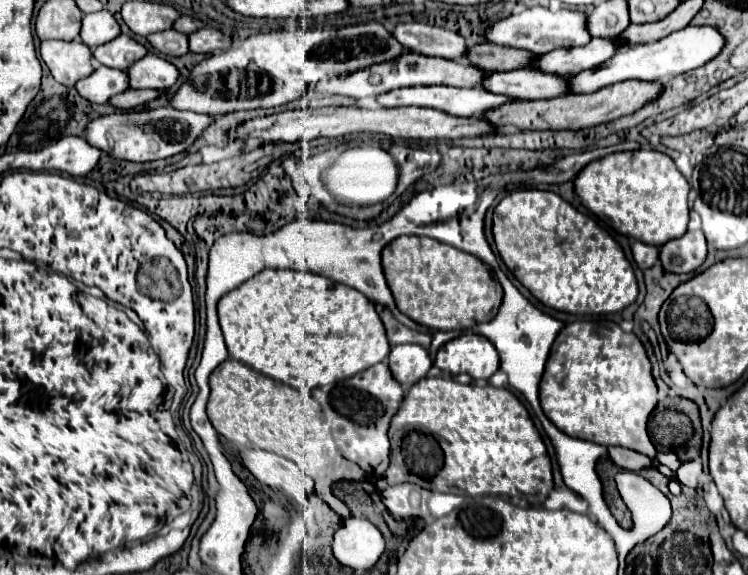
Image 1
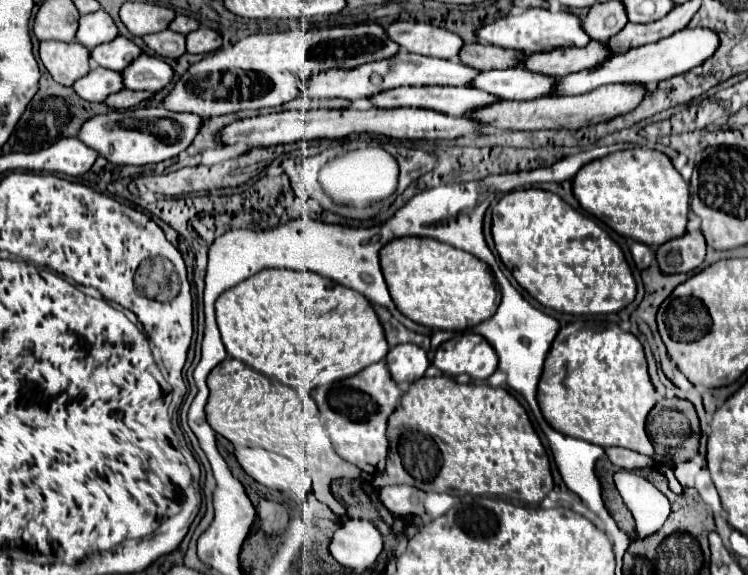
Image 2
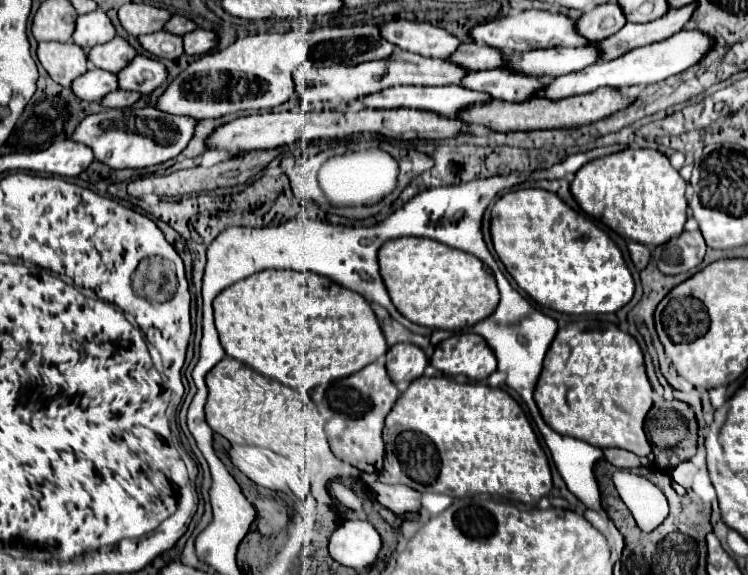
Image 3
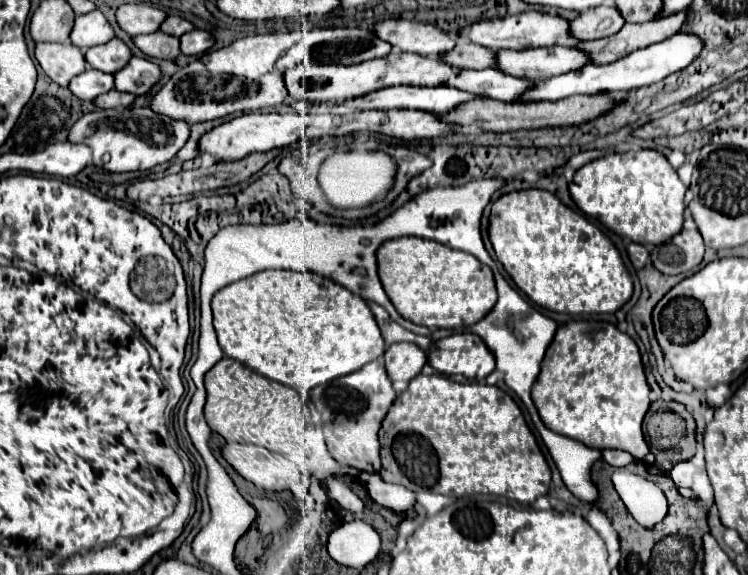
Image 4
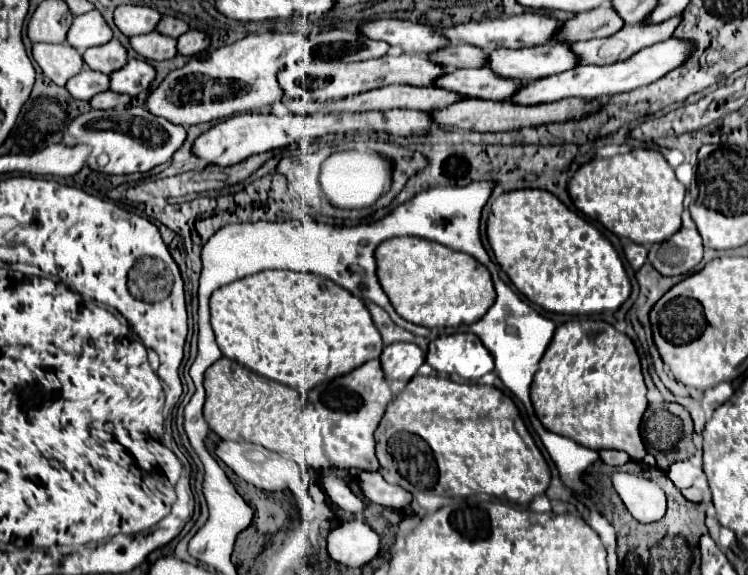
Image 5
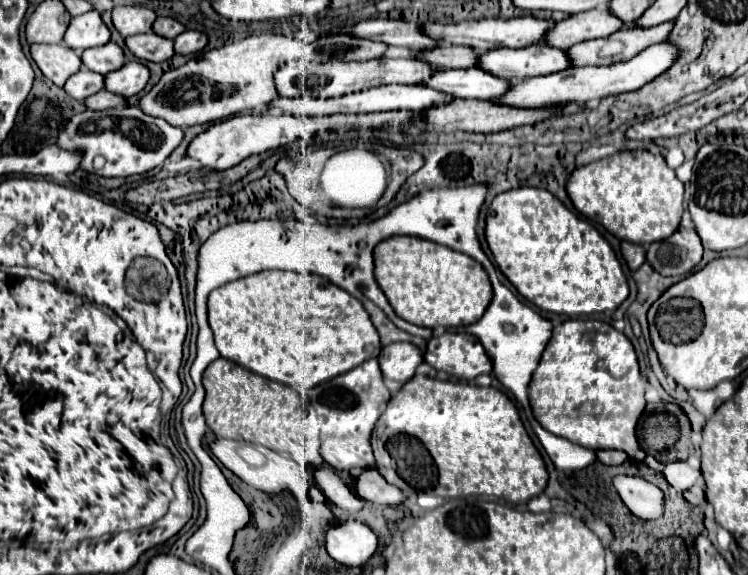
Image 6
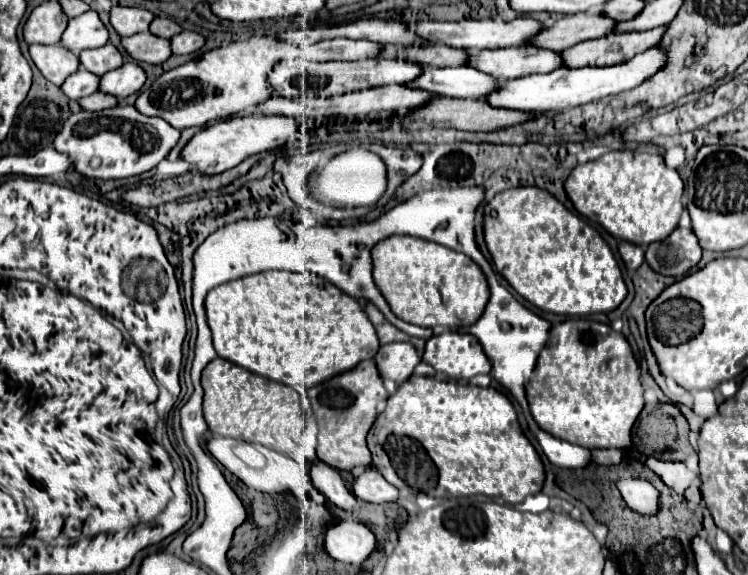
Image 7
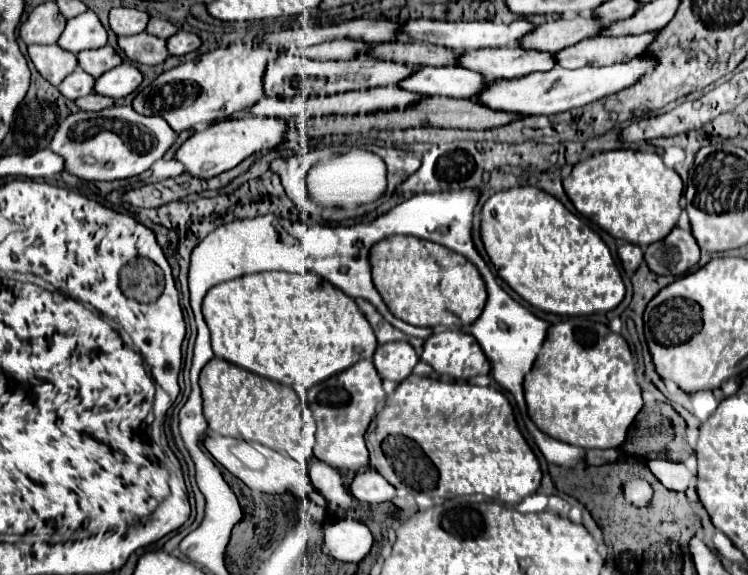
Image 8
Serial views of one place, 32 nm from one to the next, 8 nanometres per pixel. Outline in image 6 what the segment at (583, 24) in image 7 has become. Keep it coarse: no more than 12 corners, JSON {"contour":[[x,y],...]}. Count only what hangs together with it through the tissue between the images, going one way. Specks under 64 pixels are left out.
{"contour":[[606,8],[556,22],[542,44],[568,50],[610,36],[622,22]]}

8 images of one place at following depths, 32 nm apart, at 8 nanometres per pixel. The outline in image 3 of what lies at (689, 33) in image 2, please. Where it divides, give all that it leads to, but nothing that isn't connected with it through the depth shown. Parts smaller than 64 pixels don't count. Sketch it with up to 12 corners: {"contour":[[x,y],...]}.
{"contour":[[682,30],[662,42],[550,80],[534,98],[656,84],[712,46]]}

